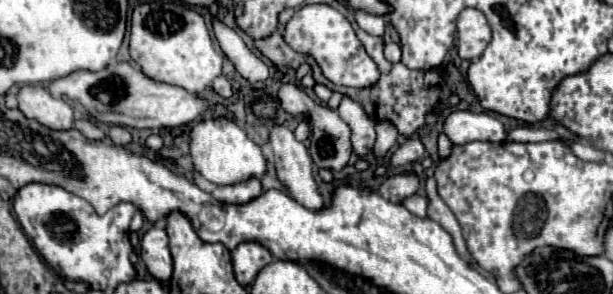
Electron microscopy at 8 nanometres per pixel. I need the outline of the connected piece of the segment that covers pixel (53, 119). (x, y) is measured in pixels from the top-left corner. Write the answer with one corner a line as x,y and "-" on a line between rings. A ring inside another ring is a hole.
40,84
22,86
18,90
18,110
26,118
36,120
50,130
68,130
74,122
72,108
64,100
52,98
50,92

